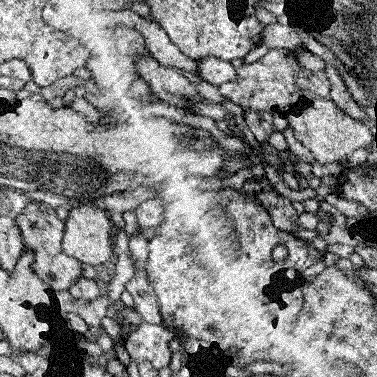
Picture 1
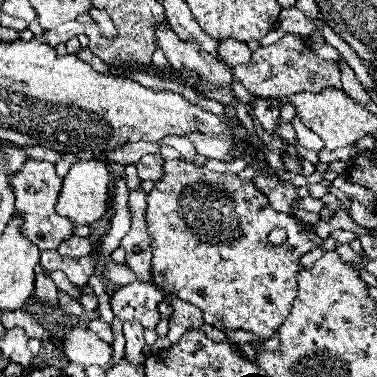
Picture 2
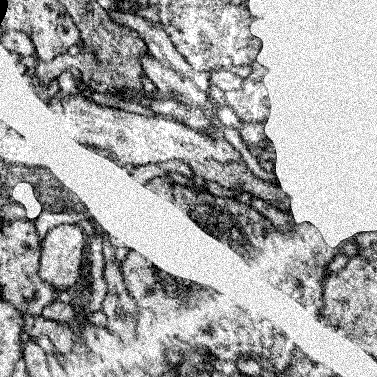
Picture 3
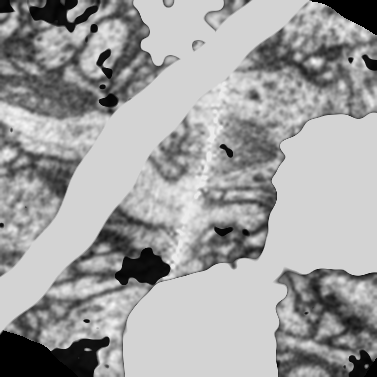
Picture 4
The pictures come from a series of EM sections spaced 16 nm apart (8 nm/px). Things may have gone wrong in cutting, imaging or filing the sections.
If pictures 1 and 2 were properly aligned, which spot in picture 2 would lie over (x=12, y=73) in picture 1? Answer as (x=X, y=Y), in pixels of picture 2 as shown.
(x=16, y=11)

